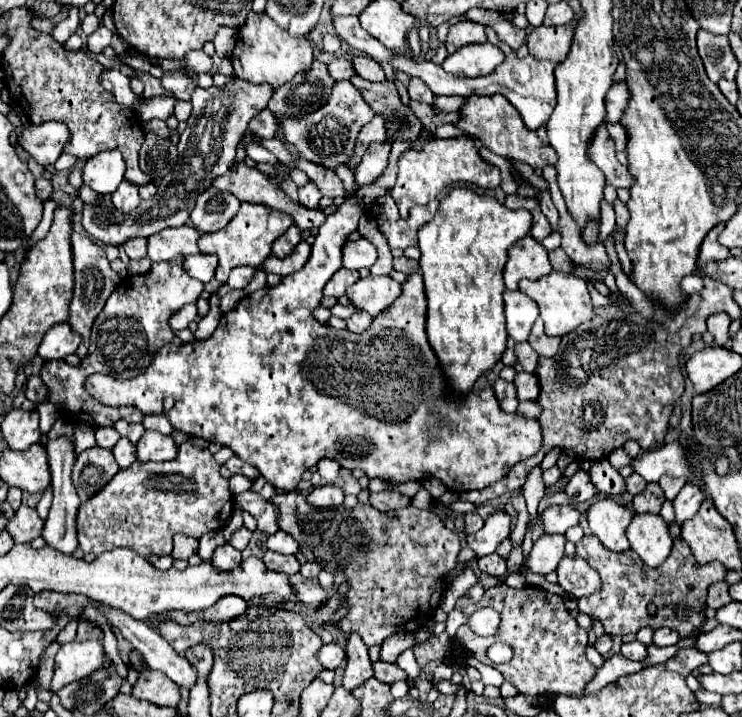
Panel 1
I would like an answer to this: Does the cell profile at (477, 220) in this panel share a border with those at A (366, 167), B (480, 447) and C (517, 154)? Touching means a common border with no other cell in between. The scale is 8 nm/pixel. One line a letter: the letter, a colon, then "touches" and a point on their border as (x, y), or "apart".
A: apart
B: touches (428, 338)
C: apart

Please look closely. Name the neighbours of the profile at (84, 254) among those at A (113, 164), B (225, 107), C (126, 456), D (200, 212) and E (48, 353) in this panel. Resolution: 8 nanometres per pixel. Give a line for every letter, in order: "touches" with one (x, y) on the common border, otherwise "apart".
A: apart
B: touches (90, 235)
C: apart
D: apart
E: touches (77, 332)

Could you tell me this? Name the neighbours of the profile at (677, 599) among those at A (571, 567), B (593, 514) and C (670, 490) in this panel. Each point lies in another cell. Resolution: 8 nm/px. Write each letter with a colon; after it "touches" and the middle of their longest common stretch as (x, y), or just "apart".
A: touches (597, 574)
B: touches (607, 547)
C: apart

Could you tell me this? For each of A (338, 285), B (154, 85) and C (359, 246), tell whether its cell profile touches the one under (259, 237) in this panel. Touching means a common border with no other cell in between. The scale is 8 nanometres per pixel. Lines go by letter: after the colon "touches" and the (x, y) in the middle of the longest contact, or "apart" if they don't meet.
A: apart
B: apart
C: apart

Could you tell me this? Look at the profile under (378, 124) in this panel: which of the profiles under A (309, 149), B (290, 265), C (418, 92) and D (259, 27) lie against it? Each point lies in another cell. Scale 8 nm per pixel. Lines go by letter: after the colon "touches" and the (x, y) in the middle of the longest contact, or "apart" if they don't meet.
A: touches (357, 139)
B: apart
C: apart
D: apart

